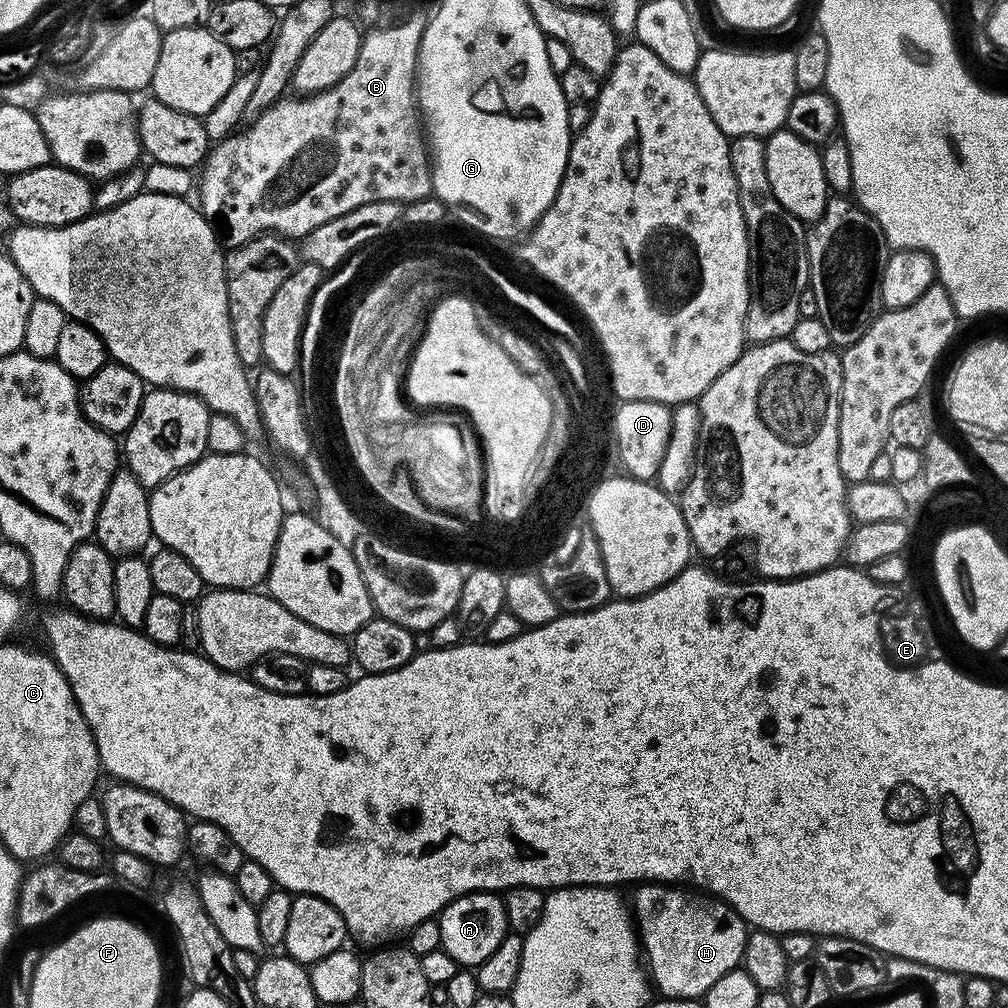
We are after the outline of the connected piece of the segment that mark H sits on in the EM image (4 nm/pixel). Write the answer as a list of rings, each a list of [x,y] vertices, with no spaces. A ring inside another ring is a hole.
[[[659,882],[641,883],[635,892],[636,897],[630,900],[630,911],[642,949],[642,960],[655,991],[660,992],[661,997],[669,1000],[700,1000],[710,990],[710,986],[722,978],[722,974],[741,967],[750,928],[729,904],[712,898],[691,900],[684,893],[687,891]]]

